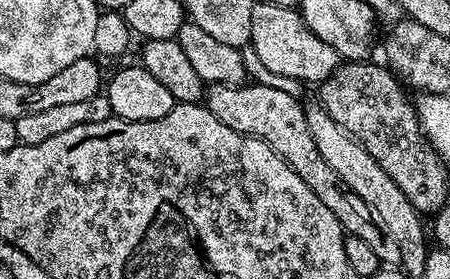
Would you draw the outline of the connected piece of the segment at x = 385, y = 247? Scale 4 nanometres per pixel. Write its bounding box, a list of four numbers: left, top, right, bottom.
[206,84,399,263]

